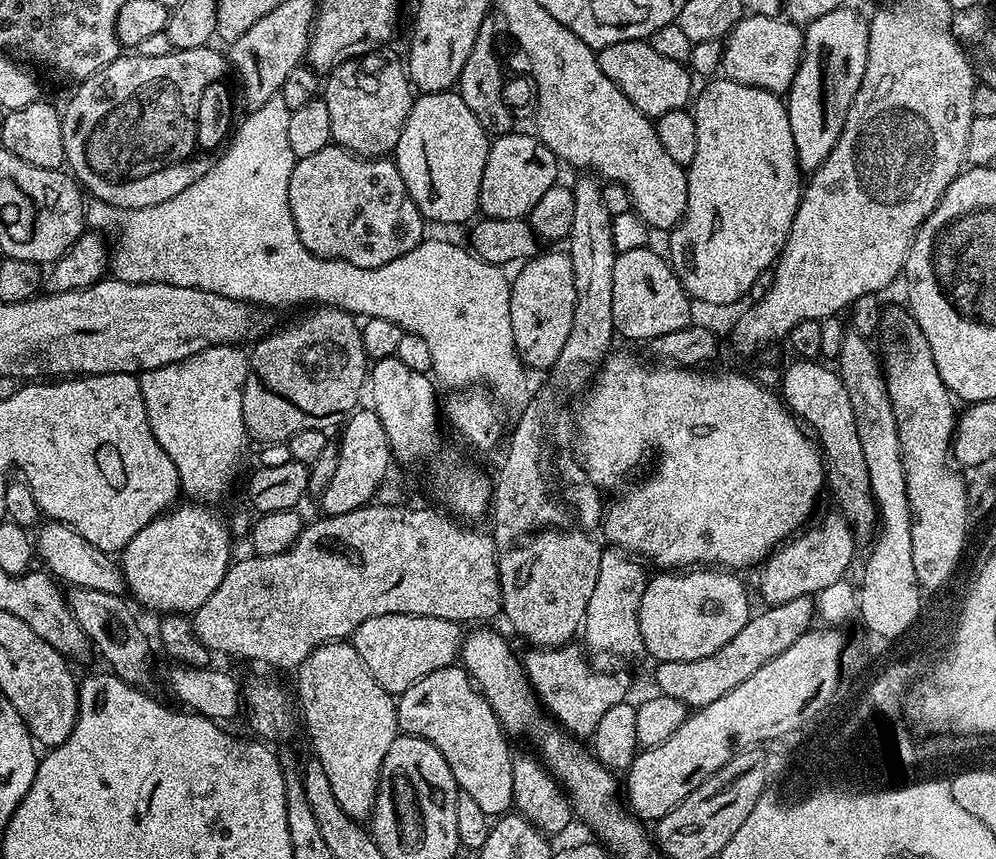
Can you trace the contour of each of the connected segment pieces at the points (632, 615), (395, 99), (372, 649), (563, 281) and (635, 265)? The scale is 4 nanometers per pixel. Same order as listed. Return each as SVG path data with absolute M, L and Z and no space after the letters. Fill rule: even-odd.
M615 546L601 551L598 583L594 586L594 594L590 594L590 606L586 606L582 625L582 638L584 636L585 640L583 643L589 653L636 656L644 652L642 634L638 626L638 606L650 576L649 573L644 573L643 567L645 568L645 565L639 559Z
M368 50L365 56L345 58L327 73L322 84L322 99L326 102L326 110L330 110L330 130L333 141L349 152L365 158L384 158L395 153L398 138L402 138L402 126L406 126L406 118L412 109L414 88L408 78L405 61L400 60L388 50Z
M382 614L378 618L366 618L366 622L359 624L352 631L350 643L358 650L358 658L362 658L374 682L389 694L399 694L426 678L426 674L457 663L462 643L460 628L457 621L437 616Z
M567 251L544 252L532 257L519 269L517 276L511 277L510 290L510 327L514 330L514 346L520 355L521 364L529 369L551 369L552 363L562 354L562 346L566 346L566 338L570 335L570 326L574 322L574 266L570 262Z
M645 246L620 252L614 262L614 306L612 307L612 317L614 318L616 332L619 335L624 335L628 340L651 342L662 334L674 334L674 330L682 330L693 323L693 301L690 299L686 289L680 285L680 278L676 274L675 268L661 253L660 256L652 249L652 246Z

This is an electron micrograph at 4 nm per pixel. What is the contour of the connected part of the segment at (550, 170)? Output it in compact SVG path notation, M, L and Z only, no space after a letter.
M509 130L488 145L486 170L482 170L479 211L487 218L522 220L538 206L538 198L558 183L556 155L535 135Z

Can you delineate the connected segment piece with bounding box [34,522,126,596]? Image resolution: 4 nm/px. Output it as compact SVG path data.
M44 522L39 525L38 531L34 536L34 548L44 559L43 567L51 575L66 580L67 585L73 588L85 588L86 590L103 590L106 594L115 596L124 596L126 585L124 583L124 574L119 563L116 564L109 553L98 550L98 546L90 546L82 534L78 534L70 526L58 524L55 522Z

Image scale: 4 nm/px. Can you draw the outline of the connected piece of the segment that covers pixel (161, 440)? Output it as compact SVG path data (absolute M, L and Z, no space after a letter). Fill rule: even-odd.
M219 344L179 360L176 364L158 366L154 370L141 372L138 376L150 430L158 446L170 454L170 462L174 462L178 470L183 493L200 502L212 502L215 496L222 495L235 482L236 475L240 472L240 463L244 460L244 447L250 444L242 418L242 394L250 375L249 353L242 349L243 347L231 344Z

